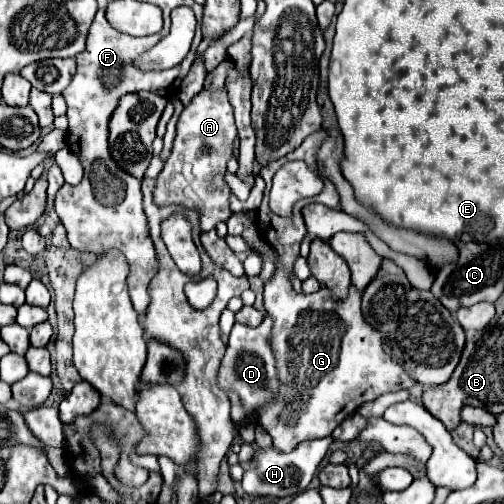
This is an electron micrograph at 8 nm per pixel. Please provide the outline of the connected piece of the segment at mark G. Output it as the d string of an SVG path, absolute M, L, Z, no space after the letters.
M316 131L308 135L296 151L260 169L260 175L266 181L266 191L258 209L258 233L268 241L272 237L274 243L270 245L278 255L276 271L264 285L264 307L274 319L274 335L270 337L270 343L274 343L278 373L282 375L282 399L278 399L274 407L266 407L266 411L258 415L258 423L262 423L262 427L272 435L274 445L280 451L292 451L298 443L308 439L328 437L348 415L352 415L362 405L364 393L366 401L374 401L384 393L410 389L416 385L406 369L398 365L390 355L386 355L382 347L382 333L364 319L360 309L362 293L354 285L350 287L346 299L336 299L332 293L298 295L292 289L290 275L294 261L300 257L300 243L307 233L302 208L310 203L324 203L332 209L340 209L340 197L334 185L324 179L326 187L320 195L298 201L294 205L294 217L282 219L272 215L268 207L270 179L282 167L282 163L294 159L304 159L312 169L318 169L316 153L326 137L326 131Z

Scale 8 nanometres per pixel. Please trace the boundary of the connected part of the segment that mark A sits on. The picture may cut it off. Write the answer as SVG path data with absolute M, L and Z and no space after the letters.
M226 87L214 91L202 89L198 95L194 95L192 101L184 107L180 121L176 125L172 155L156 179L154 201L160 205L180 203L184 207L198 209L202 231L214 229L216 223L220 221L228 221L232 211L228 205L230 187L224 181L224 173L228 171L226 165L230 157L236 155L236 147L234 147L236 137L238 133L236 133L234 113L228 101Z

